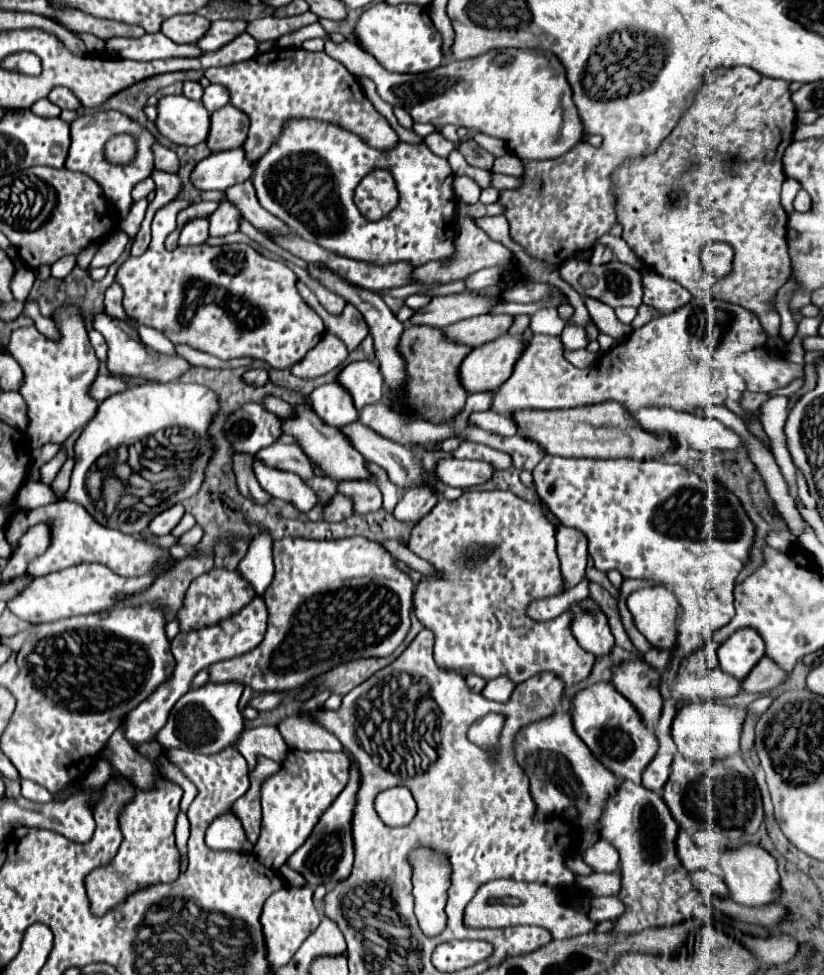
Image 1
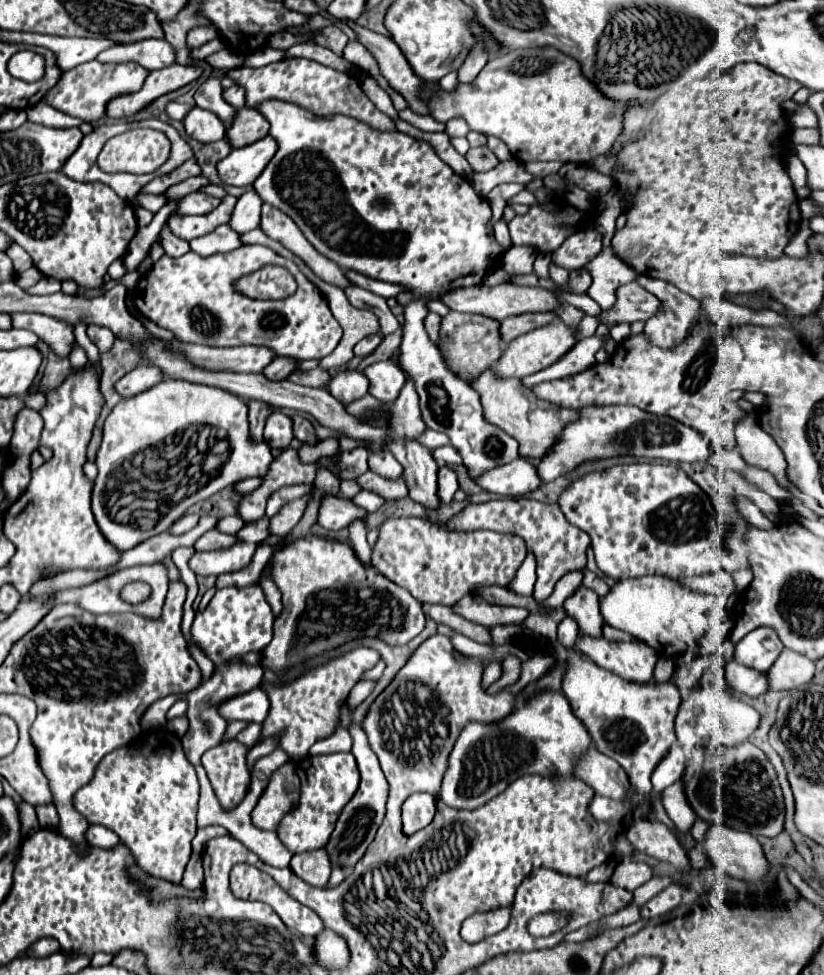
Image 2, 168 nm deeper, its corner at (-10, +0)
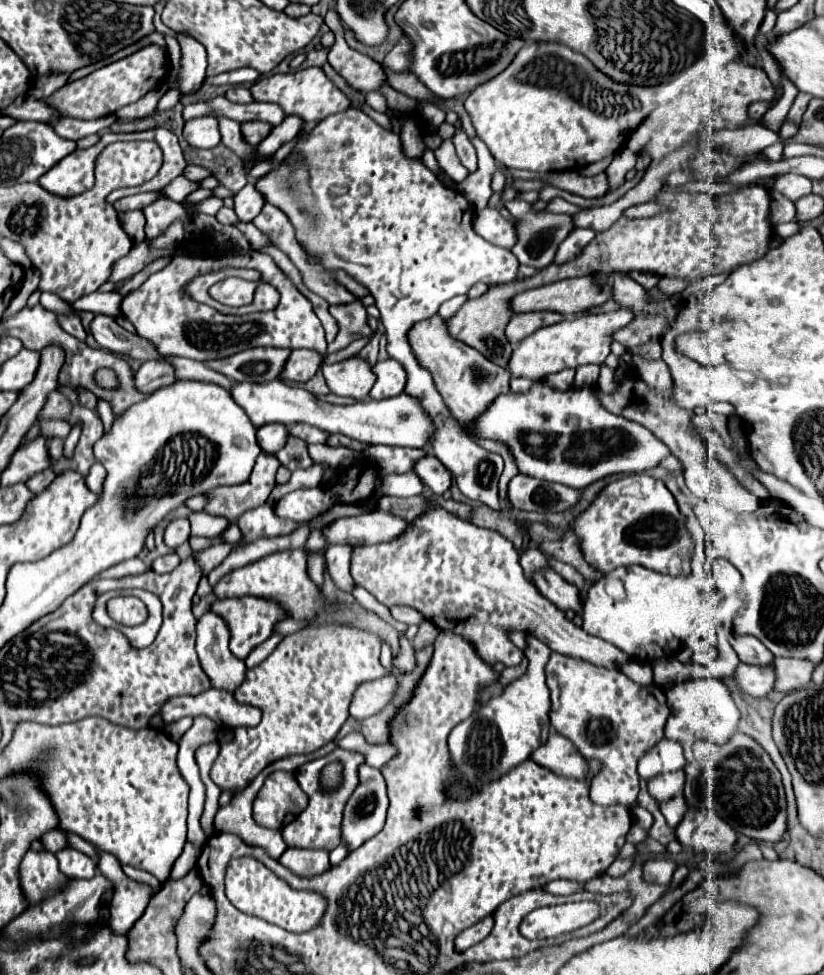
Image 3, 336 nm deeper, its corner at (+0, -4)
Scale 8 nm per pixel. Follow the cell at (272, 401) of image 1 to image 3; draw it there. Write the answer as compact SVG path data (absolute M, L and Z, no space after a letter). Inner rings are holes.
M290 436L288 442L286 442L286 446L276 454L276 458L278 458L280 464L282 464L284 468L288 468L290 472L294 472L294 470L298 470L298 468L308 468L308 466L312 466L314 462L312 462L312 458L308 458L306 446L308 446L308 444L306 444L304 440Z

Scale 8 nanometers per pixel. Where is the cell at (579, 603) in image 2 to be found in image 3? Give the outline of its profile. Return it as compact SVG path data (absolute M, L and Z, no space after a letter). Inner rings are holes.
M544 568L542 572L534 572L532 582L540 590L540 594L544 598L548 598L560 610L574 610L574 612L580 612L582 610L580 590L576 586L572 586L570 582L566 582L552 568L550 570Z

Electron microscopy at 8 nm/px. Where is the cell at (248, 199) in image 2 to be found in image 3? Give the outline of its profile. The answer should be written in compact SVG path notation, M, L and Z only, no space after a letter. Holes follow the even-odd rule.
M248 182L236 196L234 196L234 212L238 220L252 222L264 206L264 196L256 190L254 182Z

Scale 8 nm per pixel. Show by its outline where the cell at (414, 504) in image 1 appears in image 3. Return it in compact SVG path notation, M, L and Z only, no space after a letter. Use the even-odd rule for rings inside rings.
M426 454L422 456L416 464L414 464L414 472L420 476L420 480L424 482L424 486L428 486L436 496L442 496L442 492L446 492L450 488L452 482L452 474L444 468L444 464L432 456Z

